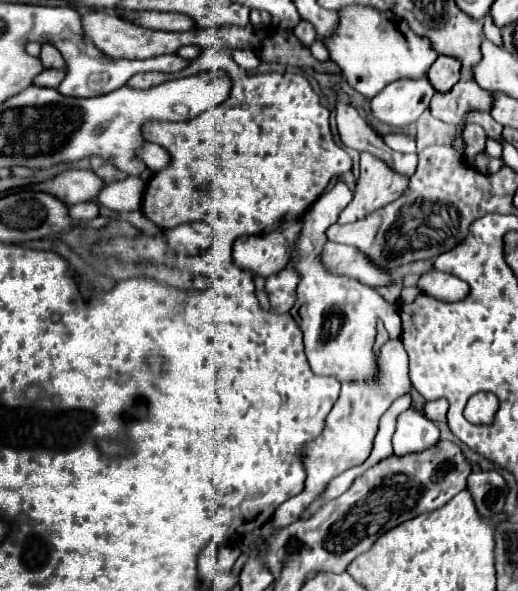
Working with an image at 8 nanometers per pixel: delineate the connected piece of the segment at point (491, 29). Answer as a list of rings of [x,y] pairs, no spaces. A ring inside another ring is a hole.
[[[490,16],[484,18],[484,36],[486,36],[490,42],[494,42],[496,46],[502,46],[502,34],[500,34],[500,30],[492,24],[492,18],[490,18]]]

